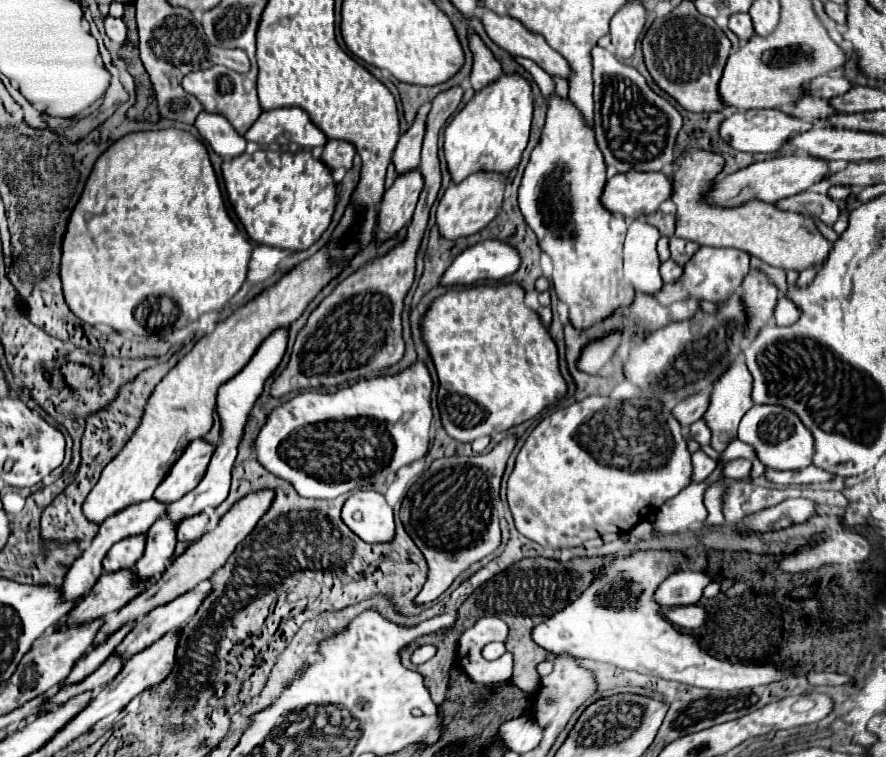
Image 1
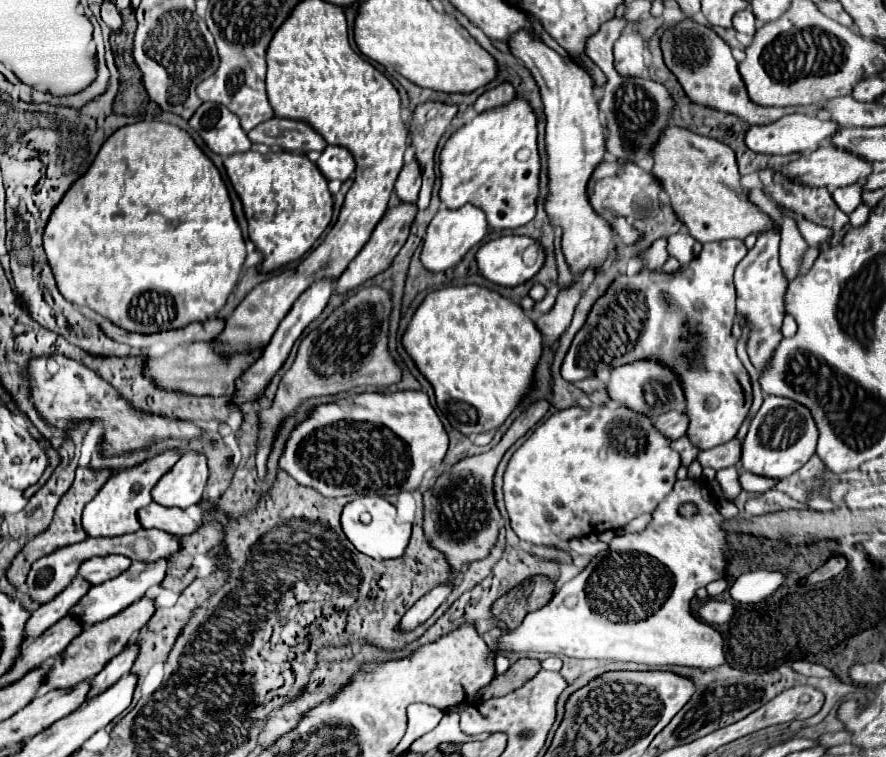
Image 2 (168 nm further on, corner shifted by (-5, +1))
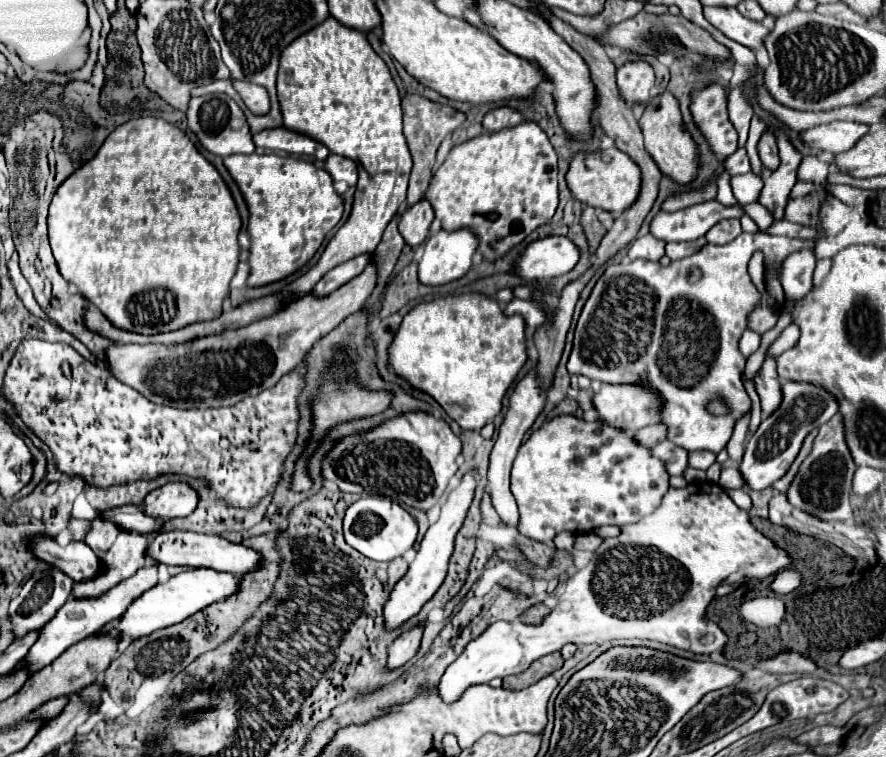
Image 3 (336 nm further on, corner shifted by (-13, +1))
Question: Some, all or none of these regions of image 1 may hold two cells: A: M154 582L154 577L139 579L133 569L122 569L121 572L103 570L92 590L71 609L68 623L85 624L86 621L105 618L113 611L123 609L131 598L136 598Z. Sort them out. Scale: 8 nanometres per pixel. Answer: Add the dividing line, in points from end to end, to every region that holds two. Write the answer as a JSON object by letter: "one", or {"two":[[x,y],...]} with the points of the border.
{"A":"one"}

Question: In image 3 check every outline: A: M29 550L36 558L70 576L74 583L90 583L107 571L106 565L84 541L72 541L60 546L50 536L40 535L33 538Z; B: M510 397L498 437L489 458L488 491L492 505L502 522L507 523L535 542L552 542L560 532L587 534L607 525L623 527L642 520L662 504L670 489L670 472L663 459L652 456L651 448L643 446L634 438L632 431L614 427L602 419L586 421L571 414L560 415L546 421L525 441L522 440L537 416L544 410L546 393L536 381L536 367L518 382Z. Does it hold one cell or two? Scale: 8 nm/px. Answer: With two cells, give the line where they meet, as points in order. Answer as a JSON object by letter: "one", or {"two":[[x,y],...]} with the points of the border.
{"A":"one","B":{"two":[[522,443],[518,447],[509,474],[509,488],[518,511],[516,527]]}}

